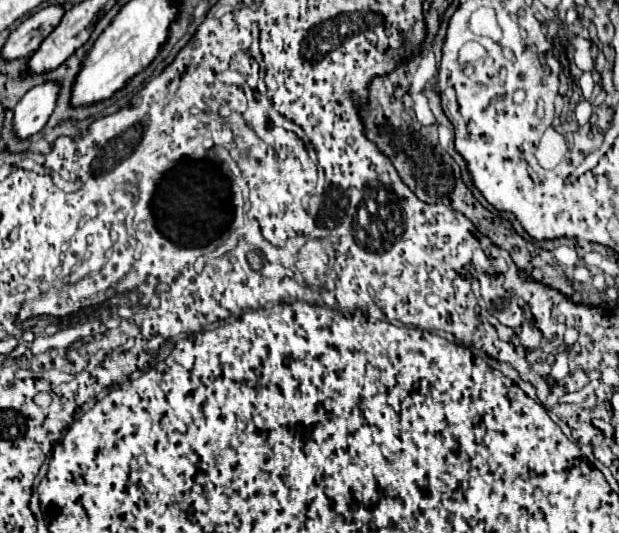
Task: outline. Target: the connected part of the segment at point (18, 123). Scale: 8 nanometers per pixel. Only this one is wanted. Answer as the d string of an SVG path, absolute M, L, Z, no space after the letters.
M46 81L32 87L14 109L14 131L20 139L38 133L50 119L60 93L60 83Z

